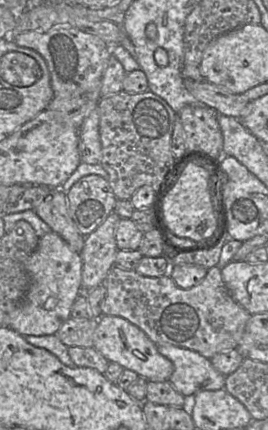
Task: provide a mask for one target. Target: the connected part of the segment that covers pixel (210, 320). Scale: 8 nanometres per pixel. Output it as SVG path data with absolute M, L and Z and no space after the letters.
M114 265L103 284L106 296L103 316L119 316L139 327L157 346L176 346L195 351L207 359L237 349L251 314L229 293L217 266L207 270L202 282L189 289L176 285L169 275L147 277Z

